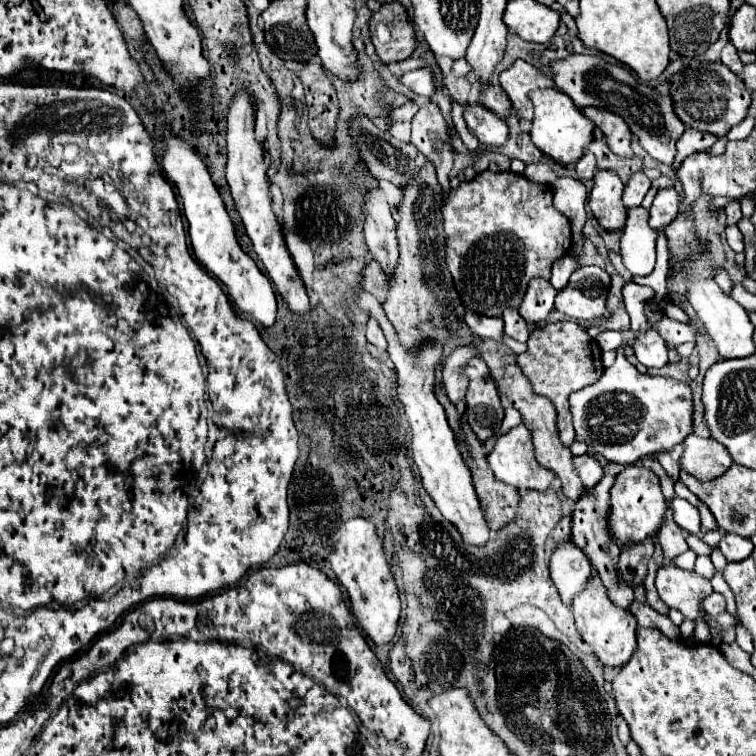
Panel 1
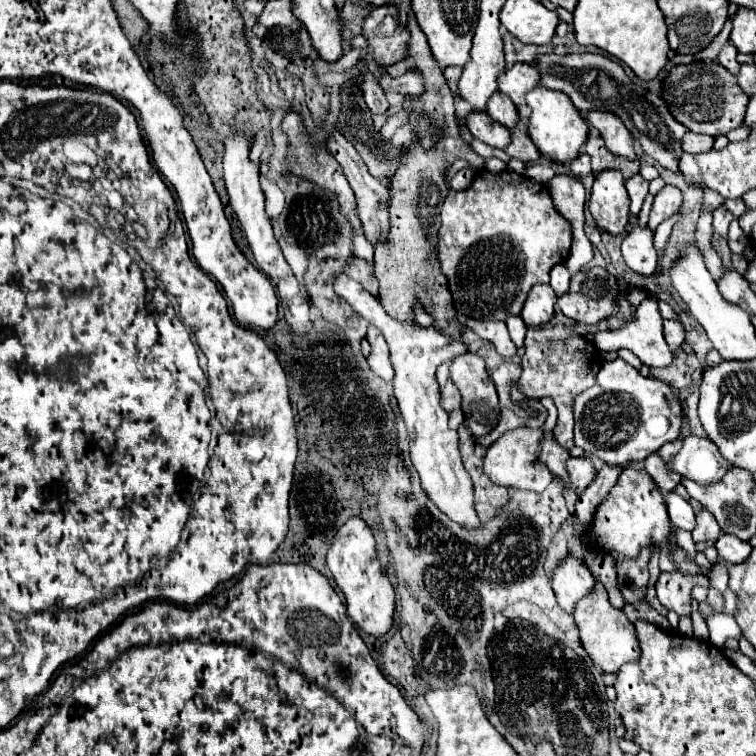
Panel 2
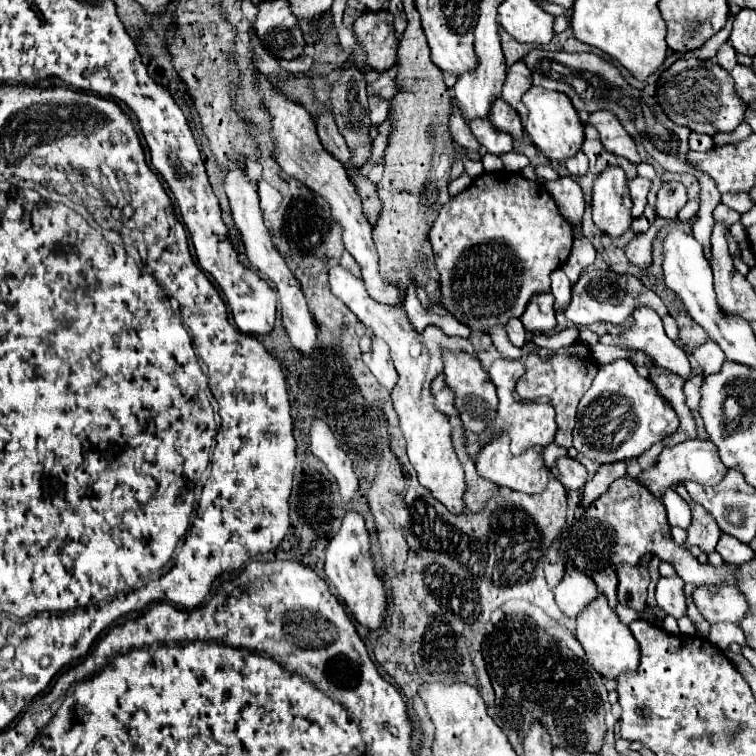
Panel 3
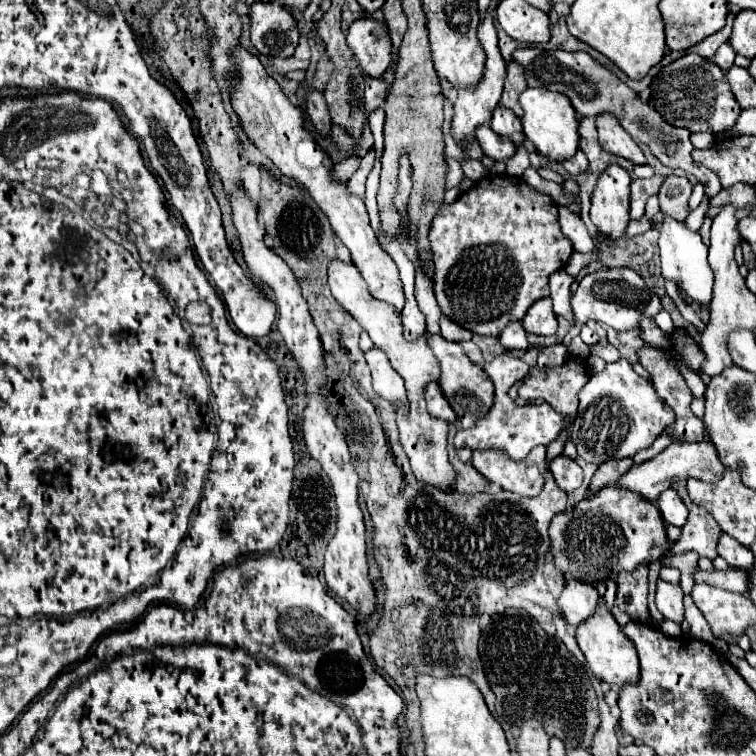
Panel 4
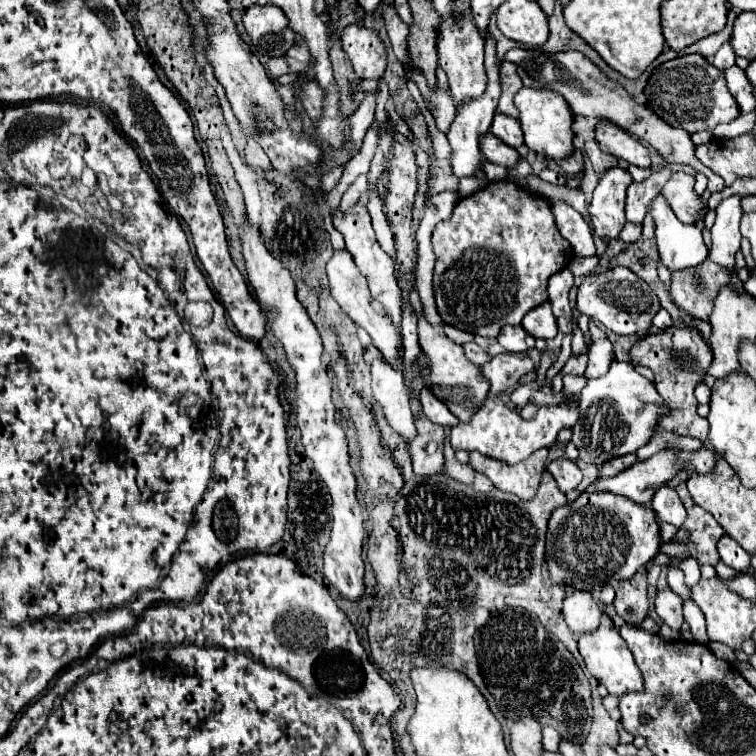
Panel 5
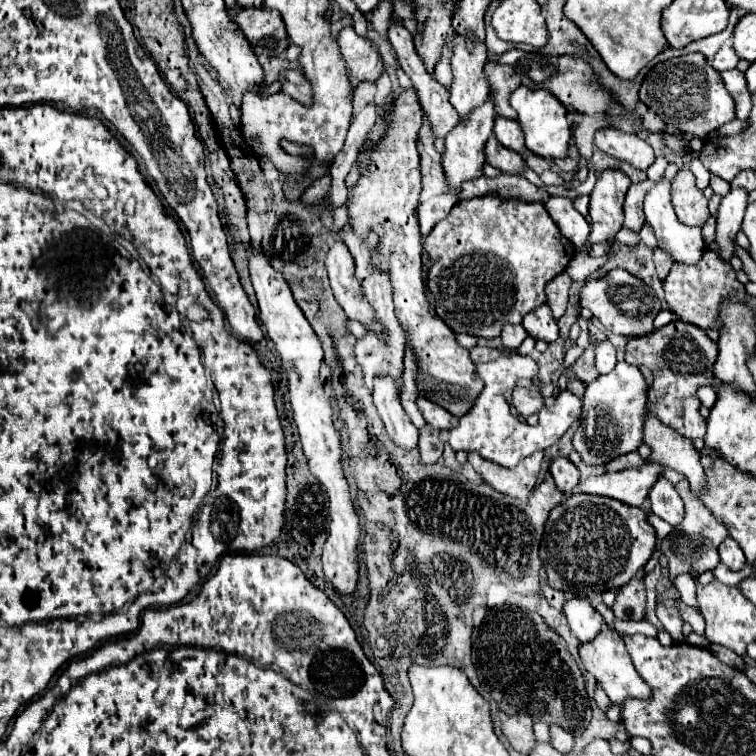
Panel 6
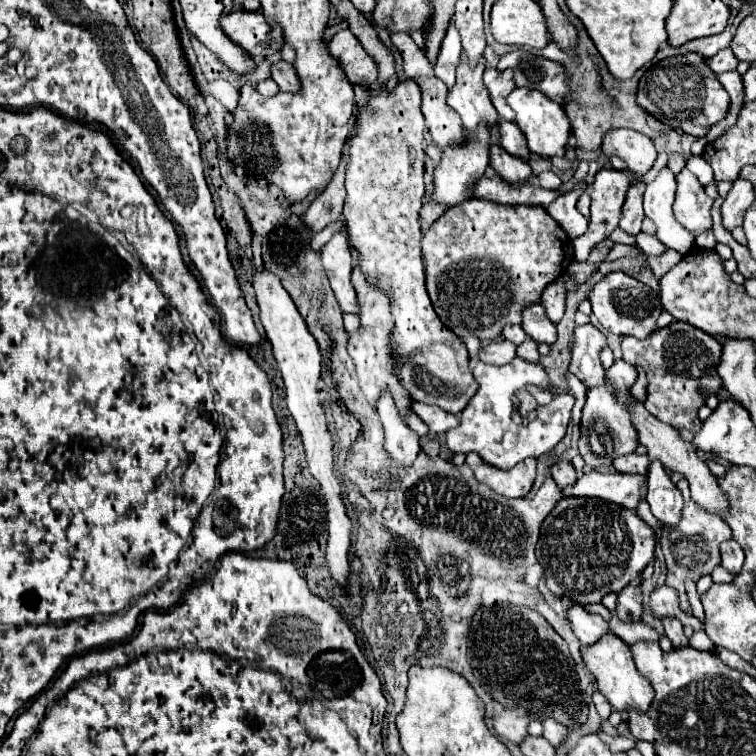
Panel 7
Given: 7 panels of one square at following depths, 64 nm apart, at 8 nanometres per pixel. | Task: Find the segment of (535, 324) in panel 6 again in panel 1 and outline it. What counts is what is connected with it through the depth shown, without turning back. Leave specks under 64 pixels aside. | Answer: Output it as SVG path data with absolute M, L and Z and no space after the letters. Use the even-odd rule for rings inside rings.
M534 278L530 280L530 286L526 290L526 298L520 304L520 314L522 318L534 326L540 324L548 318L548 314L554 308L554 298L556 298L556 290L554 286L544 280L544 278Z

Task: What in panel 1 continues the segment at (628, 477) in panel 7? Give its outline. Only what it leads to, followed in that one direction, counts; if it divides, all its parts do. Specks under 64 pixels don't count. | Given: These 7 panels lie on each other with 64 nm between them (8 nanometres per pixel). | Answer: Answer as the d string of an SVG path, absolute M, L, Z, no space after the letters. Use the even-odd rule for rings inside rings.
M692 434L690 438L686 438L684 444L686 446L680 464L684 466L686 472L694 474L698 480L716 478L734 464L728 450L712 438L700 438Z

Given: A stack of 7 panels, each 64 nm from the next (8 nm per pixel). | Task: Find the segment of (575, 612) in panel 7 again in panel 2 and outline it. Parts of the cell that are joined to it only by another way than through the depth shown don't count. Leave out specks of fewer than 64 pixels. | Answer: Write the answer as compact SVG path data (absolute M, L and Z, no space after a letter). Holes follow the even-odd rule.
M570 554L558 562L552 576L552 588L556 592L558 604L566 612L572 612L576 602L586 594L590 594L594 582L596 580L588 570L588 566L580 558L574 558Z

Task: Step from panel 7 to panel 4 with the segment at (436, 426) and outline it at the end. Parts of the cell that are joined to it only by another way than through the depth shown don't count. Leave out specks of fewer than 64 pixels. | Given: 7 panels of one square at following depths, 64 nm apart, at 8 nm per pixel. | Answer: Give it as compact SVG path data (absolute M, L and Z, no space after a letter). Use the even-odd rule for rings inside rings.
M430 382L426 388L426 402L428 402L428 410L430 414L434 414L436 418L442 418L446 422L454 422L456 414L454 410L450 410L448 400L442 394L442 388L438 382Z

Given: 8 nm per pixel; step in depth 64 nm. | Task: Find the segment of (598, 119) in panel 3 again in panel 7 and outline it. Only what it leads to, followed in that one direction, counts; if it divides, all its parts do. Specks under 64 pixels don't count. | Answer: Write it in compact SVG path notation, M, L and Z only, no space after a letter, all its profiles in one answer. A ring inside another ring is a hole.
M624 128L606 132L602 136L600 150L606 156L622 158L634 174L646 174L656 160L656 148L652 140L640 132Z

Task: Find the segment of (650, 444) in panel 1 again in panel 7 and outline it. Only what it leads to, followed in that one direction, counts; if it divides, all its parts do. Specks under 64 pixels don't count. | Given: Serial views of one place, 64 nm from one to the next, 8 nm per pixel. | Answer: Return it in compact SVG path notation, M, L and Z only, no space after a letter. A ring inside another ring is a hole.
M616 360L614 366L606 370L606 384L594 386L594 388L588 390L588 394L586 394L586 406L582 410L580 440L578 440L578 452L580 452L580 456L584 458L584 462L588 466L592 466L592 468L608 468L614 462L614 458L630 454L630 452L636 450L636 446L638 446L638 432L636 432L636 428L632 424L632 416L630 416L630 412L626 408L626 394L630 394L630 398L636 400L632 396L632 392L630 392L632 386L634 386L634 382L636 382L636 378L638 378L638 372L636 372L636 368L632 364L628 364L624 360Z

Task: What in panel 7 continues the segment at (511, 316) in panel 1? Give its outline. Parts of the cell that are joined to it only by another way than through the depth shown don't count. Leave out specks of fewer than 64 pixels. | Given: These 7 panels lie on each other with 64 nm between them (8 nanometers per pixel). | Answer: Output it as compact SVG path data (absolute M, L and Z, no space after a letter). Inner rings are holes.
M506 326L504 330L502 330L502 336L506 338L506 340L510 340L512 344L522 344L524 342L524 338L526 338L526 332L522 330L522 326Z

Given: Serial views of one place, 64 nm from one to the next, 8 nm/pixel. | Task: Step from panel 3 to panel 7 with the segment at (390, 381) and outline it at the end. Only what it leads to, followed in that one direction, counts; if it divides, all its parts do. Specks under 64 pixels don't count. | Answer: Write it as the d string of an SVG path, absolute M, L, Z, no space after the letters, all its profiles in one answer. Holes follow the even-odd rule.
M390 390L380 392L378 414L380 414L384 432L386 432L386 450L398 464L408 466L408 462L412 462L416 458L416 454L420 452L418 434L414 430L410 430L408 424L404 422L404 418L400 416Z

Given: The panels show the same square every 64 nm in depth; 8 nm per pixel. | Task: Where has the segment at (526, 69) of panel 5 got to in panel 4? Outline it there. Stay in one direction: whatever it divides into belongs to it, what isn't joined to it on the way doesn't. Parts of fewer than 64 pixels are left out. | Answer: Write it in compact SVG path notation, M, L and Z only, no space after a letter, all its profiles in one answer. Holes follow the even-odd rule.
M526 48L516 50L512 54L516 62L520 62L526 70L528 86L544 86L546 90L562 92L570 98L574 110L578 116L596 116L598 112L610 112L618 118L622 128L640 144L646 144L650 152L668 168L680 168L688 174L694 174L698 182L704 184L706 198L714 198L720 192L718 176L712 170L706 170L704 166L698 166L692 158L692 142L690 132L686 128L676 128L668 124L654 108L650 108L646 102L640 100L640 96L630 90L614 72L604 68L600 62L596 62L586 52L564 52L564 50L542 50L542 48Z

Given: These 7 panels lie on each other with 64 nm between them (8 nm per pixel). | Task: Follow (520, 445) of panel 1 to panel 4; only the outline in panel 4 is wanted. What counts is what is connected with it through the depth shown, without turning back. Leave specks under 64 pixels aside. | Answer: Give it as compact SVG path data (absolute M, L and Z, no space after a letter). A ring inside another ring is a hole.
M544 446L534 448L524 460L518 462L504 450L474 450L472 466L486 480L522 496L538 496L544 486L544 474L548 472Z

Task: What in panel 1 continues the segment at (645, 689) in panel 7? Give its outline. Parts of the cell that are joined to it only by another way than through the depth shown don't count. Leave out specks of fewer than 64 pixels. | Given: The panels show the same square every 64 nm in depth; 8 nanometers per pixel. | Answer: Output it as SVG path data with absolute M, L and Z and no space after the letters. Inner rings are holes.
M592 572L586 588L574 596L572 614L582 640L586 640L594 648L596 658L602 666L624 666L632 658L636 650L636 618L630 610L618 608L610 602L606 588L602 586L602 580L596 572Z

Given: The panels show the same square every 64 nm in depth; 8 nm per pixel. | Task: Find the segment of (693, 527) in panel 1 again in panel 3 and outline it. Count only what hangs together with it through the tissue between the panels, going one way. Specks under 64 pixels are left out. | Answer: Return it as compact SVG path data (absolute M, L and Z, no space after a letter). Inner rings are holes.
M668 488L662 496L662 504L666 506L668 512L668 520L670 526L680 526L680 528L688 528L692 522L692 514L690 514L690 506L684 502L684 498L680 498L674 488Z

